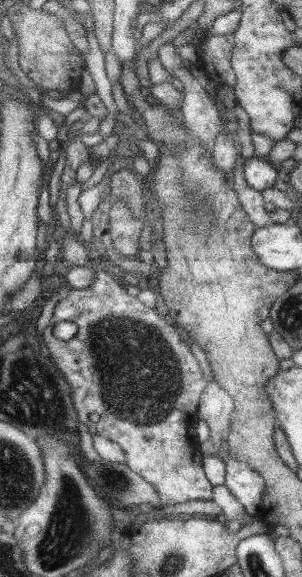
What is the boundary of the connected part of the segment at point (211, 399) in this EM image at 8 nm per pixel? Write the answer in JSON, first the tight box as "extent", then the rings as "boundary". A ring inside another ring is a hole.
{"extent":[197,380,233,456],"boundary":[[[214,380],[205,384],[197,407],[197,417],[206,423],[210,436],[207,441],[199,444],[201,456],[216,456],[216,450],[224,448],[233,408],[233,399],[227,391]]]}

